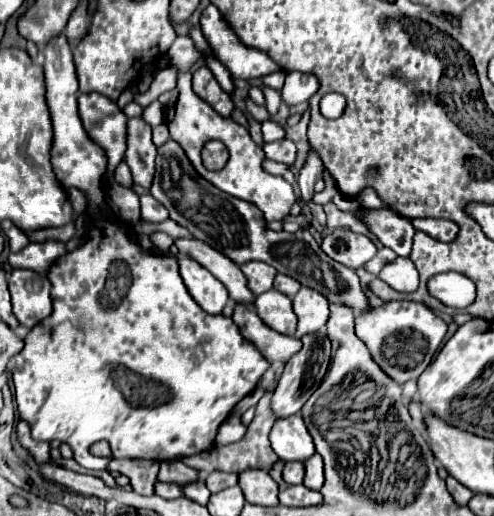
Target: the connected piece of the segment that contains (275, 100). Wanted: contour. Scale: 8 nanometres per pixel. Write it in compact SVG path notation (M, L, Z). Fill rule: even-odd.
M251 79L249 81L249 85L257 85L257 87L261 87L261 91L263 91L263 95L265 95L265 107L267 107L267 111L271 113L271 115L275 115L277 113L277 109L279 109L279 105L281 105L281 93L277 91L277 89L271 89L271 87L267 87L263 81L259 81L259 79Z

